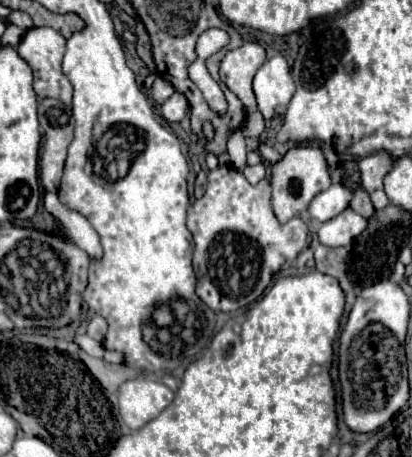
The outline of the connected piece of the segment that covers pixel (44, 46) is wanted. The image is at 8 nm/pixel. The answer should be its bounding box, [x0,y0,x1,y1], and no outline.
[17,27,73,105]

